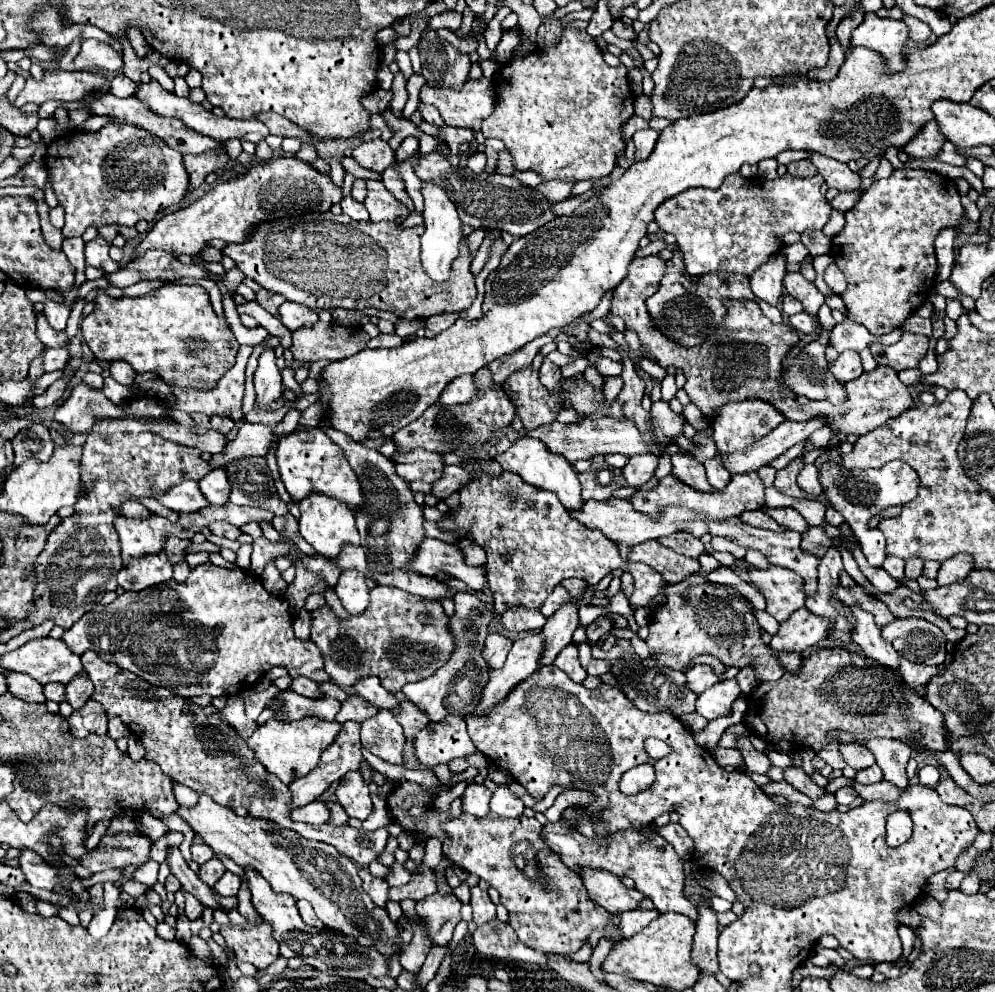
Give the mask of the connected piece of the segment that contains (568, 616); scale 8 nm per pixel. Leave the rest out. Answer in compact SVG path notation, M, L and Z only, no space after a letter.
M576 599L570 603L562 605L552 617L548 617L542 635L544 635L544 655L540 657L538 667L552 665L556 655L572 643L572 633L578 627L578 609L576 609Z

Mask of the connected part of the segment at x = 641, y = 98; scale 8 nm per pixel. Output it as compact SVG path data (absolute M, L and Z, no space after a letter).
M640 94L636 96L634 103L634 113L647 121L652 118L652 104L650 97Z

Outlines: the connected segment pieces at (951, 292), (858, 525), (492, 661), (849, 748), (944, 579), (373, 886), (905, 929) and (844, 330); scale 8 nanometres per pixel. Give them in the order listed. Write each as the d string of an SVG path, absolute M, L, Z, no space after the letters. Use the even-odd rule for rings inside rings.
M949 280L937 283L935 288L937 293L943 295L945 298L956 298L959 300L962 298L956 287Z
M890 461L884 467L864 469L864 471L850 471L850 469L844 469L844 465L822 463L818 479L824 489L828 505L832 505L838 513L842 513L844 521L850 525L850 529L858 537L860 549L866 555L868 563L872 567L882 567L882 563L886 559L886 551L884 551L886 539L880 529L870 529L868 521L874 515L878 515L880 511L884 511L886 507L908 503L918 495L916 471L912 471L912 467L908 467L908 463L904 463L904 461ZM850 473L852 473L852 479L850 479Z
M490 633L486 637L486 647L484 647L484 661L488 663L490 669L500 669L504 665L504 659L508 655L512 647L512 641L506 639L504 635L500 633Z
M840 743L840 755L856 771L860 771L864 767L870 767L874 763L874 755L864 745L858 745L858 743L850 743L850 745Z
M954 555L948 561L942 563L940 571L938 571L938 585L952 585L958 583L962 579L966 579L966 575L972 571L972 557L970 555Z
M360 867L360 877L364 881L364 891L372 897L372 901L378 905L378 907L386 907L386 901L388 901L388 883L386 879L378 879L374 877L368 867Z
M900 925L898 935L900 935L900 941L902 941L902 955L900 957L906 959L912 953L912 949L914 949L914 939L916 939L914 929L908 927L908 925Z
M844 319L842 323L836 323L836 327L830 333L830 345L842 353L842 351L856 351L860 353L872 343L880 343L876 335L870 335L866 327L860 327L860 323L854 323L852 319Z

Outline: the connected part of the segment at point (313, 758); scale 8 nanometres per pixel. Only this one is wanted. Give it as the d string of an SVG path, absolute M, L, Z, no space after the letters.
M308 717L302 721L276 721L270 719L266 725L258 727L252 737L248 739L248 747L254 751L256 759L264 765L264 769L268 773L274 773L282 783L290 783L294 777L298 775L308 775L308 771L312 771L318 761L322 751L332 745L334 737L340 731L340 723L336 721L324 721L318 717Z

